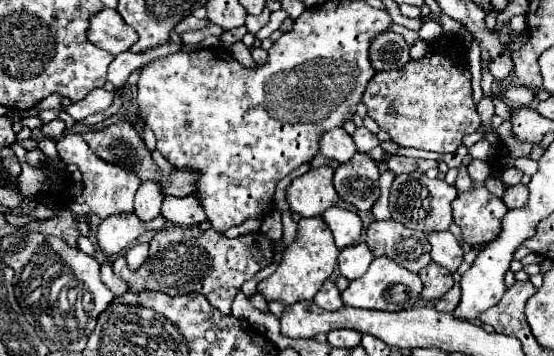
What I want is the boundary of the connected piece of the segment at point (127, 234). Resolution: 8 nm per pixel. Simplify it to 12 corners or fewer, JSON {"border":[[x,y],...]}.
{"border":[[134,212],[112,214],[96,232],[98,248],[112,256],[138,236],[161,230],[161,214],[142,222]]}

